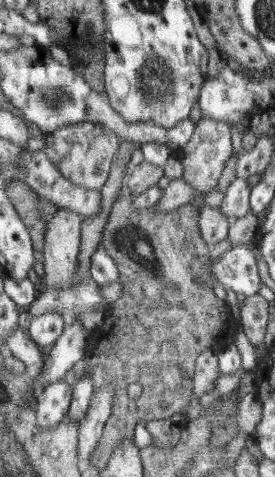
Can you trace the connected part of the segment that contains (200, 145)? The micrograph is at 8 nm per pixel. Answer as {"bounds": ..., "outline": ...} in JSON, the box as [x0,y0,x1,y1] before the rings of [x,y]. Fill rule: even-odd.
{"bounds":[179,119,231,210],"outline":[[[201,119],[196,125],[193,137],[189,140],[186,147],[179,150],[179,160],[184,167],[182,178],[195,187],[195,200],[193,204],[199,210],[203,210],[205,205],[205,193],[209,193],[215,188],[217,181],[223,174],[224,167],[231,157],[231,137],[229,125],[221,121],[211,121],[210,119]]]}

